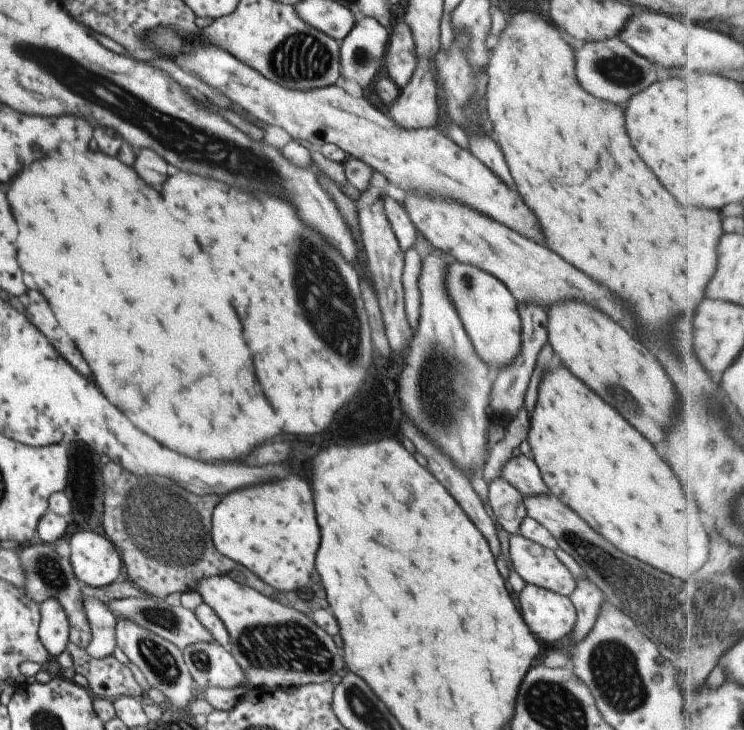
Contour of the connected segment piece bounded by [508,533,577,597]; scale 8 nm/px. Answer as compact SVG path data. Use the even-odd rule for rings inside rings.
M519 533L509 538L508 548L514 570L526 584L568 597L574 592L577 580L560 559L556 558L555 551Z

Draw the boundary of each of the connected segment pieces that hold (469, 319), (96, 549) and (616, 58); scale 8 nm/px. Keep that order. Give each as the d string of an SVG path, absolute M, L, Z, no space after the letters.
M460 261L448 264L444 278L448 278L448 296L460 314L478 358L488 366L497 365L499 369L512 364L522 346L519 307L512 292L508 292L508 288L492 274Z
M92 531L70 539L70 562L78 580L92 587L112 584L122 572L120 552L110 539Z
M618 37L586 42L574 54L576 54L578 84L594 98L600 98L612 104L626 104L630 96L640 94L641 90L646 90L648 86L658 81L660 68L640 54L636 54L636 51Z

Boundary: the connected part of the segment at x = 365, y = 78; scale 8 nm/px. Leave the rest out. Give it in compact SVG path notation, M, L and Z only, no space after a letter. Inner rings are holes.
M358 18L356 26L350 30L350 34L340 42L341 66L344 66L344 76L348 80L354 80L360 84L362 90L370 82L376 82L378 76L384 73L383 60L386 54L388 41L390 40L390 28L382 26L374 18Z

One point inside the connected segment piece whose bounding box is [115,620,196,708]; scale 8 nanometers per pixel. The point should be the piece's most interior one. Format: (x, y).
(161, 662)

